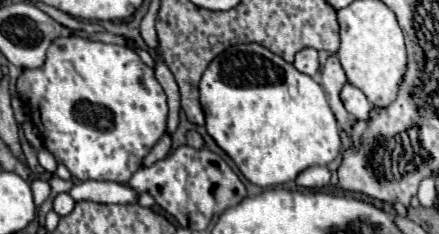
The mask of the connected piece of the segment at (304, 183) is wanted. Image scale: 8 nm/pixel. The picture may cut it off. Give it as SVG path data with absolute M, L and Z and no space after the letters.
M312 166L300 172L300 176L296 176L296 184L302 188L310 188L310 190L318 190L326 186L328 182L330 182L330 172L326 166Z

